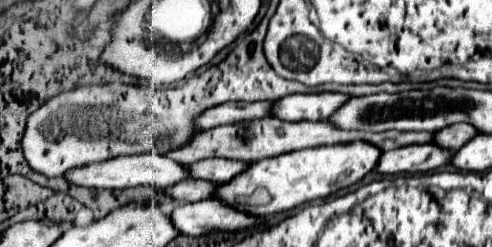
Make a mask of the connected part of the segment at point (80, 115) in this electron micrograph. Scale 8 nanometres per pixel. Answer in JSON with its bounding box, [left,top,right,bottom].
[22,18,346,176]

